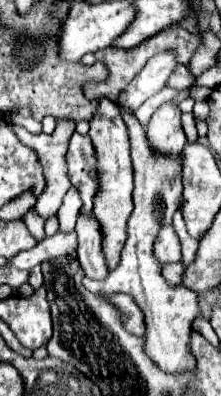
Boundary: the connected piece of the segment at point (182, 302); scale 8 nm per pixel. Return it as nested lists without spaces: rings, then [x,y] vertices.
[[[121,108],[121,116],[129,128],[129,144],[131,144],[131,160],[135,170],[135,190],[133,190],[133,204],[135,210],[129,216],[129,238],[125,242],[121,264],[115,268],[102,281],[90,280],[84,277],[83,287],[94,294],[108,296],[124,293],[135,298],[135,302],[145,312],[145,324],[147,324],[147,344],[145,352],[149,358],[159,364],[163,372],[175,374],[175,372],[187,372],[193,370],[195,358],[189,352],[189,334],[191,334],[191,320],[201,316],[199,310],[199,294],[191,292],[189,288],[181,284],[169,284],[161,274],[161,264],[155,260],[153,254],[153,242],[163,224],[171,224],[173,212],[179,208],[181,202],[181,156],[179,158],[167,158],[153,154],[145,128],[139,124],[139,120],[133,116],[133,112]]]

